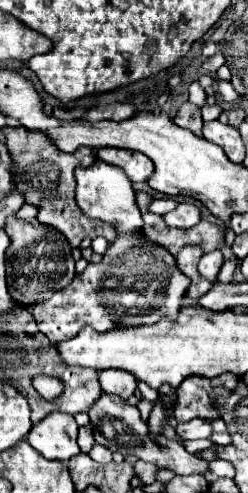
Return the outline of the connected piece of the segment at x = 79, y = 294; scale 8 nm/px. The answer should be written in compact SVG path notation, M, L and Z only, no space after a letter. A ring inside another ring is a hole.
M95 160L91 168L79 166L75 170L75 176L77 176L77 188L75 188L77 206L89 218L101 218L113 224L117 228L117 240L105 250L103 262L89 264L85 272L77 274L67 288L53 292L49 300L35 304L31 308L39 330L53 344L59 344L63 340L77 336L81 326L85 324L89 324L97 332L105 332L105 328L109 332L109 328L115 328L115 324L121 326L155 324L155 308L163 308L163 316L177 316L179 308L183 306L181 300L191 280L183 272L179 272L173 254L165 252L165 248L161 248L159 244L149 244L149 240L141 236L143 218L129 176L125 176L121 168L109 166L101 160ZM119 310L127 310L127 314L145 312L145 316L125 316L125 312Z

